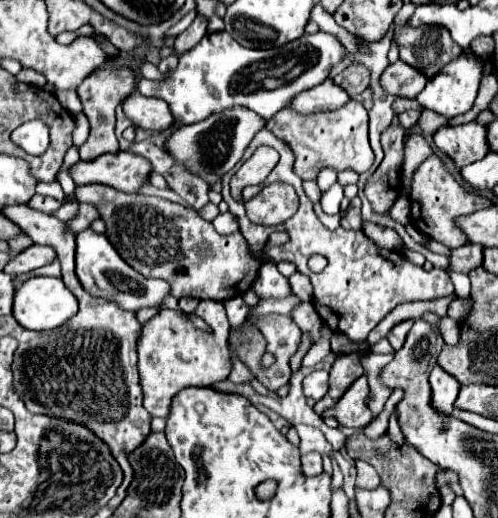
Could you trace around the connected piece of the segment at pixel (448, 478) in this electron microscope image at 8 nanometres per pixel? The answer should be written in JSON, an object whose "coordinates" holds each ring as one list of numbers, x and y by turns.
{"coordinates":[[449,470,445,474,439,474,437,476,437,486,443,486,443,484,451,484,451,488,455,490,455,494,463,494,463,490,461,490,461,486,457,482,457,474,453,474]]}

